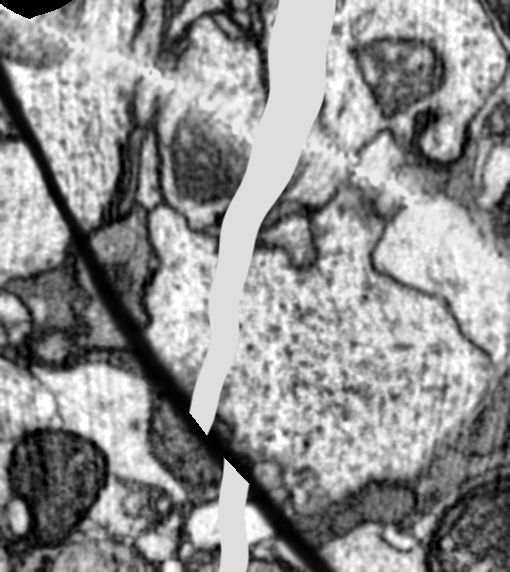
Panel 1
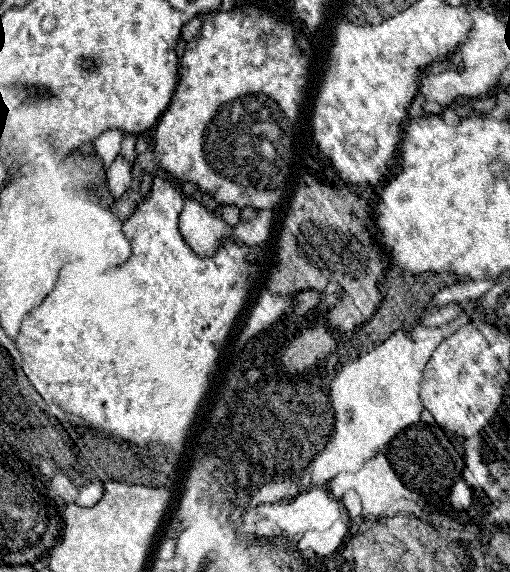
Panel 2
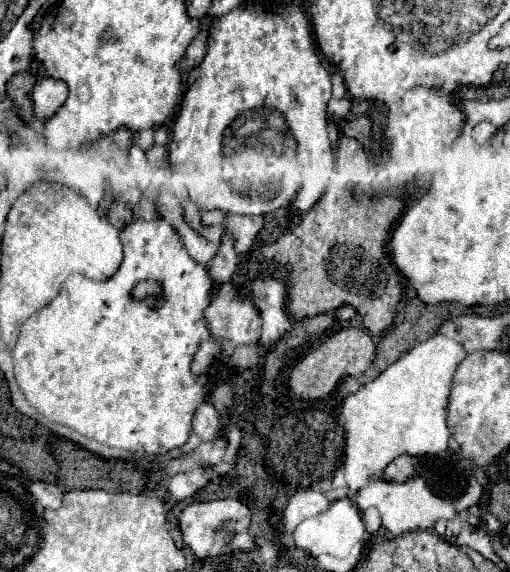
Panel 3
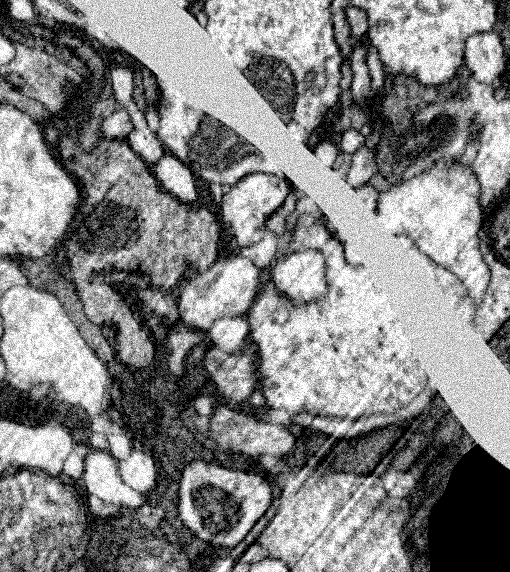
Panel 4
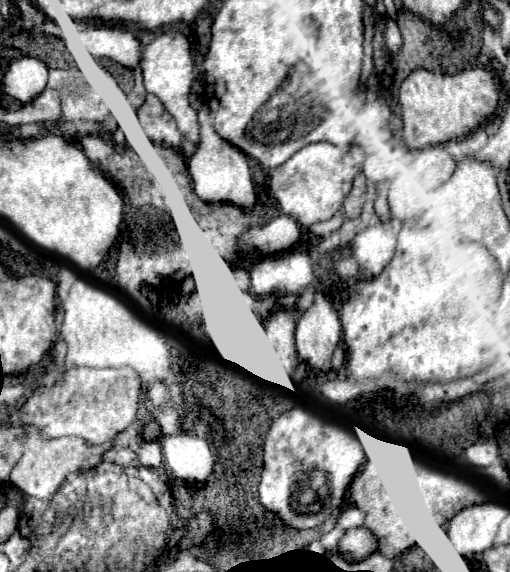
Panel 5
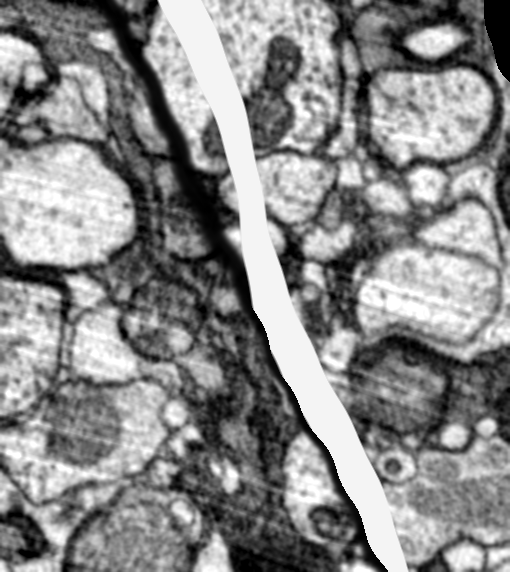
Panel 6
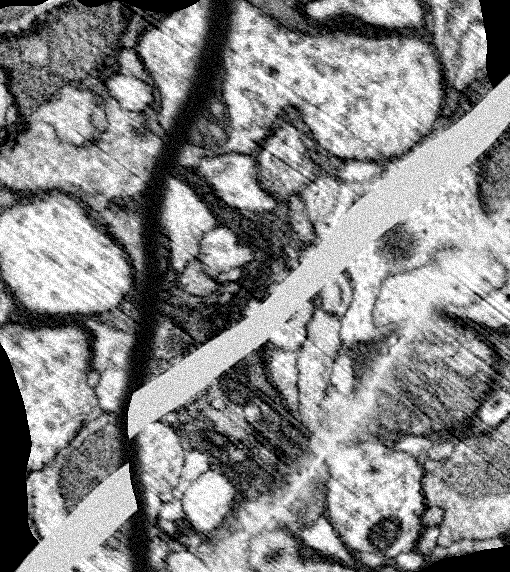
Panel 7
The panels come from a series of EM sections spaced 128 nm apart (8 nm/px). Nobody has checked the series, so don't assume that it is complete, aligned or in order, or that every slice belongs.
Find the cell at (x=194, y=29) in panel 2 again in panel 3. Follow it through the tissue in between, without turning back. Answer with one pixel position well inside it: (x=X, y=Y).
(x=196, y=52)

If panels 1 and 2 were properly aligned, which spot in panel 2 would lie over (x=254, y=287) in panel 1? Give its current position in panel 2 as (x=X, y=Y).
(x=245, y=264)

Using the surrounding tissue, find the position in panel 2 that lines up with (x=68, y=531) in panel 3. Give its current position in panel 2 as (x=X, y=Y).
(x=80, y=518)

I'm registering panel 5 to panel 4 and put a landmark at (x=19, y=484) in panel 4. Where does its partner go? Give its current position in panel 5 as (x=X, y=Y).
(x=96, y=482)

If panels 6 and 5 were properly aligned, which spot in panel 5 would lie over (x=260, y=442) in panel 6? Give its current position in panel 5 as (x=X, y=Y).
(x=247, y=421)

